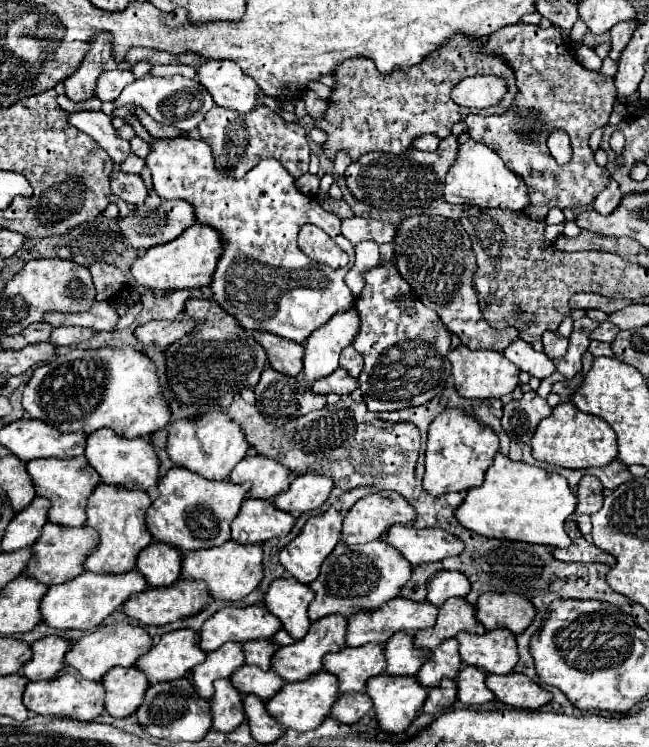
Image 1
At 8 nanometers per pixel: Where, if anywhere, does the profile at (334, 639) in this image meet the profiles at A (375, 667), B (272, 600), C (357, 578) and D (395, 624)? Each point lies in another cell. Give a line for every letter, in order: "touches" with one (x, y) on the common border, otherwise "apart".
A: touches (330, 653)
B: touches (306, 633)
C: touches (328, 615)
D: touches (346, 631)

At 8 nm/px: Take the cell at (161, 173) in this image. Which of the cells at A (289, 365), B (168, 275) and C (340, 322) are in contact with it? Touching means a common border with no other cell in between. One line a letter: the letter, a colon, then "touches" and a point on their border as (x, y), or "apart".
A: touches (279, 336)
B: touches (222, 244)
C: touches (327, 321)

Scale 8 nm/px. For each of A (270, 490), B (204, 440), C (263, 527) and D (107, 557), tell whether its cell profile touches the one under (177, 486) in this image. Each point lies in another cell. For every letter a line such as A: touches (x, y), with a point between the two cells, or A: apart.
A: touches (242, 483)
B: touches (199, 473)
C: touches (235, 517)
D: touches (146, 523)

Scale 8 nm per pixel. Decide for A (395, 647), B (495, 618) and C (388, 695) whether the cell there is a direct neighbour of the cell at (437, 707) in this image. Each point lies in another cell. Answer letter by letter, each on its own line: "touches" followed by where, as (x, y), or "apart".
A: apart
B: apart
C: touches (424, 700)

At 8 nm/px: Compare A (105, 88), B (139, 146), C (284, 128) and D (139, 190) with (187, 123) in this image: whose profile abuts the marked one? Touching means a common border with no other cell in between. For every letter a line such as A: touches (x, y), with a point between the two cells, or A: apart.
A: touches (123, 89)
B: apart
C: touches (203, 118)
D: apart

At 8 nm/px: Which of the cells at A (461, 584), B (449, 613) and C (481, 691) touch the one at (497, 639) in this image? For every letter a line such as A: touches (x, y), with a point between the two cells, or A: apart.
A: apart
B: touches (471, 633)
C: touches (477, 667)

